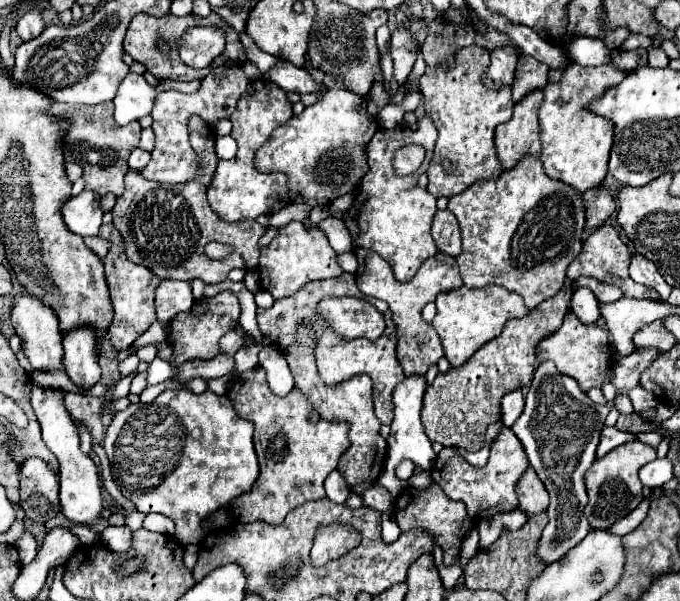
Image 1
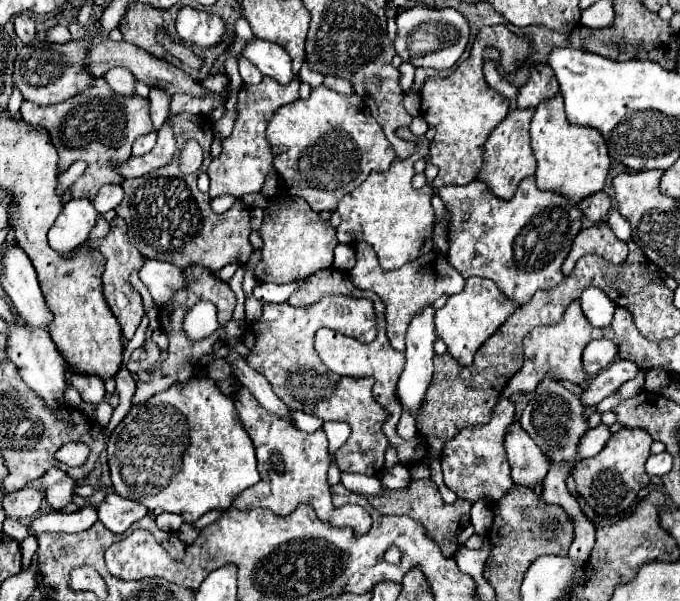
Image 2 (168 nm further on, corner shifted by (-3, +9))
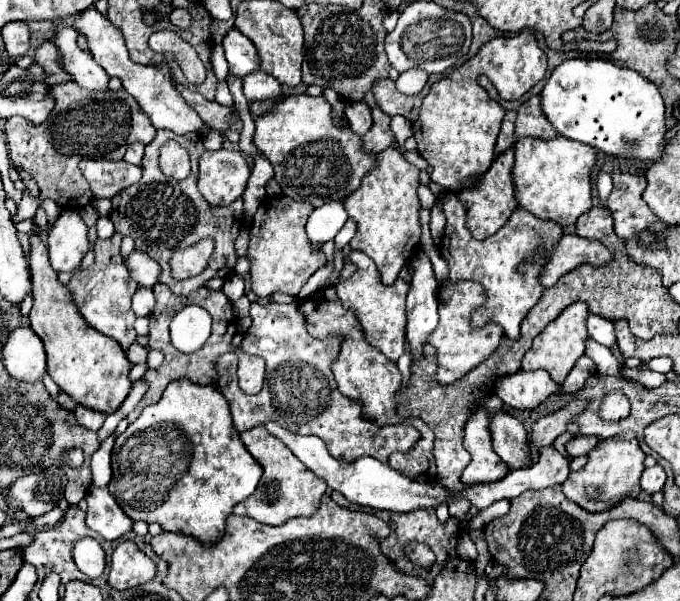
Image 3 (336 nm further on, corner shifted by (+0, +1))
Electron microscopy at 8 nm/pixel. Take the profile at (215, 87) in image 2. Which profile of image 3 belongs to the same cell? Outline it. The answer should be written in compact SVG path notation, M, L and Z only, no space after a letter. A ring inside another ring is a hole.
M231 27L231 31L225 35L223 49L225 49L225 59L229 63L229 77L245 77L261 69L255 45L235 27Z

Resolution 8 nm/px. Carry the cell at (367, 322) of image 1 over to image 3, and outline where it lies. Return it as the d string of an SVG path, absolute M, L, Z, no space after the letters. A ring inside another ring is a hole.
M251 303L253 325L245 331L245 337L239 345L239 351L263 357L267 363L265 385L257 395L247 395L237 385L238 355L227 352L216 363L218 373L217 387L223 393L233 423L237 431L251 429L267 419L277 421L279 425L291 427L299 435L317 435L325 441L329 453L335 459L355 461L363 455L375 457L381 463L387 463L387 457L393 451L407 451L419 439L419 433L407 425L385 425L379 427L373 421L361 417L361 405L345 395L339 389L333 389L329 359L319 359L317 355L334 355L340 349L341 337L329 335L325 339L315 339L305 329L305 319L297 313L297 305L279 305L279 303Z

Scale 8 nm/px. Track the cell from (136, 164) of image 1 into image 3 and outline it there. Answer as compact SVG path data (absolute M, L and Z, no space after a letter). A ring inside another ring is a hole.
M133 143L133 145L129 145L129 149L127 149L127 153L125 153L123 159L127 163L131 163L131 165L141 165L143 151L145 151L145 145L143 143Z

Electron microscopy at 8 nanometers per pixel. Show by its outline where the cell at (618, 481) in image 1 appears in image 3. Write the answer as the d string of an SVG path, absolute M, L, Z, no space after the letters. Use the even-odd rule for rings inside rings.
M621 433L599 441L599 445L589 453L589 461L583 469L573 471L563 483L563 493L569 501L577 503L581 509L591 513L603 513L619 505L627 497L639 497L641 485L639 477L643 473L645 453L639 447L635 433Z

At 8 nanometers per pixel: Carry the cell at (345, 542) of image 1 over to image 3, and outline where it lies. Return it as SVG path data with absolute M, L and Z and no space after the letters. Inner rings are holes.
M263 425L243 431L241 441L245 443L245 447L253 455L253 459L263 467L263 475L261 475L261 481L259 481L255 493L251 497L247 497L247 501L237 503L233 513L247 515L265 525L283 525L287 519L293 519L293 517L311 517L317 511L321 497L325 495L325 489L327 489L325 479L321 479L313 471L309 471L291 453L291 449L285 447L273 435L269 435Z

